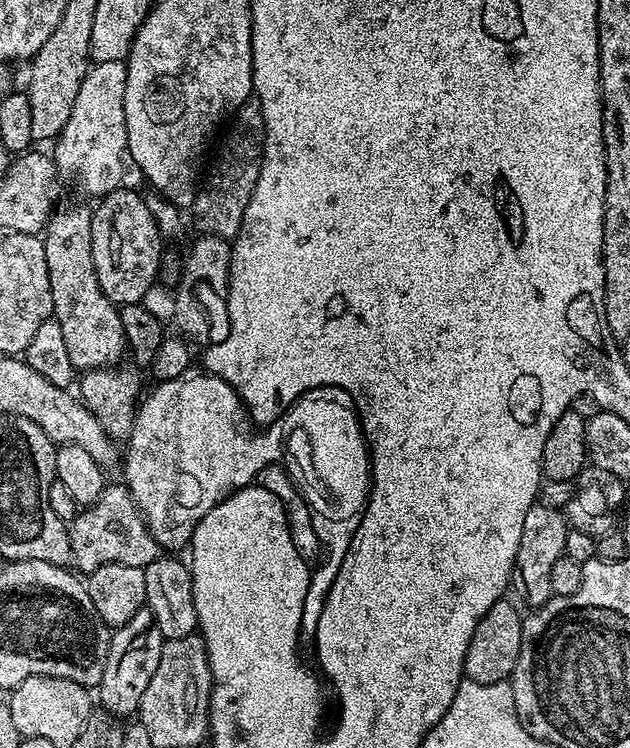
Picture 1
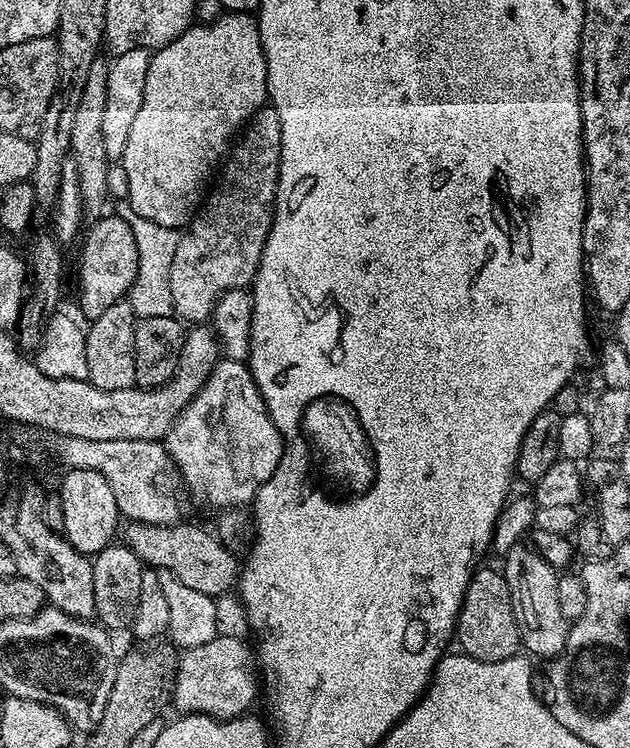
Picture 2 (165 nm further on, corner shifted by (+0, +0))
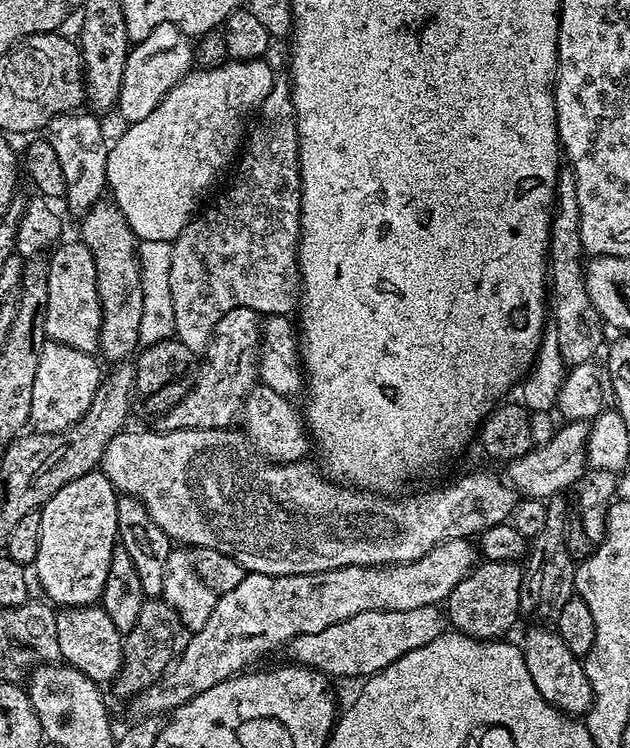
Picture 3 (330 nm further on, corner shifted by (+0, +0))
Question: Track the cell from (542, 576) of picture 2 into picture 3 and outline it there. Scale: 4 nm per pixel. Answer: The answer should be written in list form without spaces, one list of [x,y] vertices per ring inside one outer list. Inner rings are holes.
[[[540,627],[544,628],[532,628],[524,636],[522,651],[526,670],[530,670],[530,678],[534,681],[534,686],[538,686],[538,694],[542,694],[550,706],[565,716],[583,717],[592,704],[590,678],[586,678],[583,659],[574,655],[551,627]]]

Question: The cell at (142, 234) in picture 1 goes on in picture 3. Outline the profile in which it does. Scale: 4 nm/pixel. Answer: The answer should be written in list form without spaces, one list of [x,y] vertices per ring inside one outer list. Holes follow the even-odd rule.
[[[83,242],[61,243],[51,249],[47,257],[48,282],[46,284],[46,330],[45,337],[59,344],[74,346],[74,350],[95,353],[100,347],[100,327],[102,326],[102,306],[98,294],[98,278],[94,270],[94,254]]]

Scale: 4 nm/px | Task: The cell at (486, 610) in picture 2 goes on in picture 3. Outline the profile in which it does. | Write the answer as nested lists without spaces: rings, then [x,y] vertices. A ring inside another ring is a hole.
[[[510,560],[477,563],[470,575],[462,578],[462,582],[458,582],[458,586],[454,586],[448,595],[447,619],[451,627],[464,636],[475,640],[499,640],[507,637],[507,632],[515,626],[524,591],[524,569],[519,563]]]

